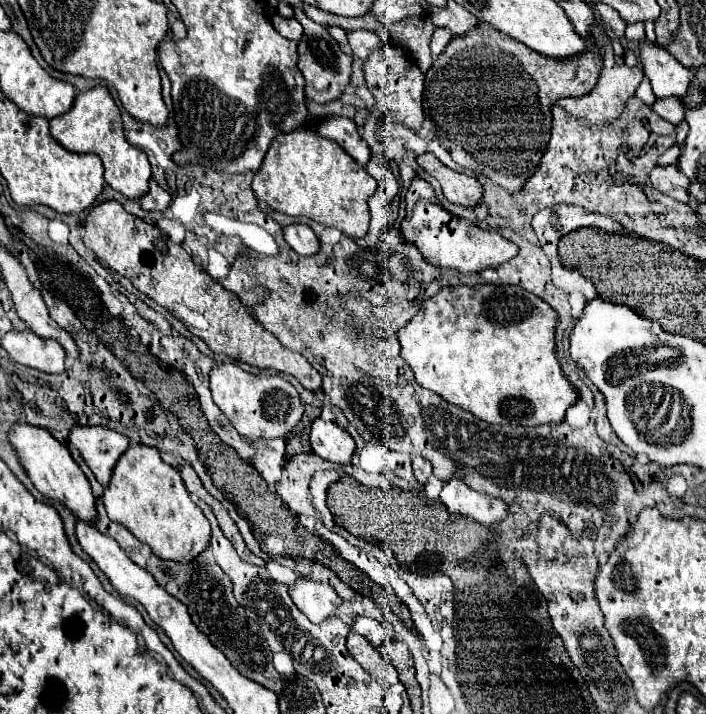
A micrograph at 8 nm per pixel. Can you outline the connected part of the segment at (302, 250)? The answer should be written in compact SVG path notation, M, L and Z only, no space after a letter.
M290 224L284 228L284 238L300 256L314 256L320 250L320 240L308 224Z

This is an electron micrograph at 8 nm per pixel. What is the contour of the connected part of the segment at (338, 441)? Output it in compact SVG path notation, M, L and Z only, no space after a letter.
M316 418L310 426L310 446L316 456L336 464L350 464L356 450L356 444L346 430L322 418Z

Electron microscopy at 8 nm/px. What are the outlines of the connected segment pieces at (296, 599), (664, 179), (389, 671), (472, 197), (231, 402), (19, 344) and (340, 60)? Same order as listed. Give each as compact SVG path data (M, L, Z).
M296 578L292 584L288 584L288 590L292 602L316 624L332 616L340 604L340 598L332 586L312 582L308 578Z
M656 166L650 172L650 180L652 180L652 186L662 194L668 194L678 202L688 202L688 192L686 192L688 178L676 166L668 166L668 168Z
M350 632L346 636L346 648L360 662L360 666L366 668L372 676L376 676L382 684L394 684L394 682L398 682L398 672L392 666L392 662L388 658L384 658L378 652L378 648L374 648L372 644L368 644L364 640L364 636L356 636L354 632Z
M434 154L418 156L418 164L440 182L444 196L452 204L474 208L482 202L482 184L476 178L450 170Z
M218 364L210 372L210 390L216 406L228 416L240 436L248 440L278 438L290 432L304 414L296 388L280 376L254 376L236 364Z
M10 330L2 338L2 348L8 356L28 368L48 372L48 374L62 374L64 372L64 350L56 340L38 338L32 330L14 332Z
M296 8L296 20L302 24L304 34L302 40L298 42L298 68L306 80L306 98L326 104L330 100L340 98L340 94L346 90L346 86L350 84L350 64L352 58L348 54L344 54L338 46L338 42L328 34L326 28L318 26L316 22L312 22L302 10Z

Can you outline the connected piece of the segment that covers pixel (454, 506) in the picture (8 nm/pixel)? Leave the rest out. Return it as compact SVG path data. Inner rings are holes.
M450 478L444 482L442 492L440 492L440 500L448 508L448 512L470 516L472 520L476 520L480 524L500 522L506 516L504 502L468 488L458 478Z

